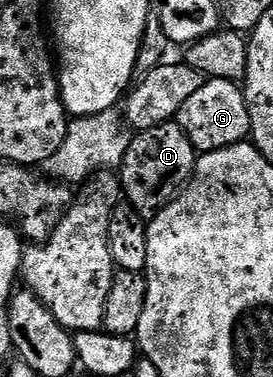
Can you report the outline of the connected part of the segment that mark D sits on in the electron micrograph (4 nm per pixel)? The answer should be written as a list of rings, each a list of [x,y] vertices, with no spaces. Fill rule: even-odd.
[[[177,122],[152,126],[131,139],[120,165],[120,183],[125,199],[142,216],[150,218],[169,206],[186,187],[199,153]]]

